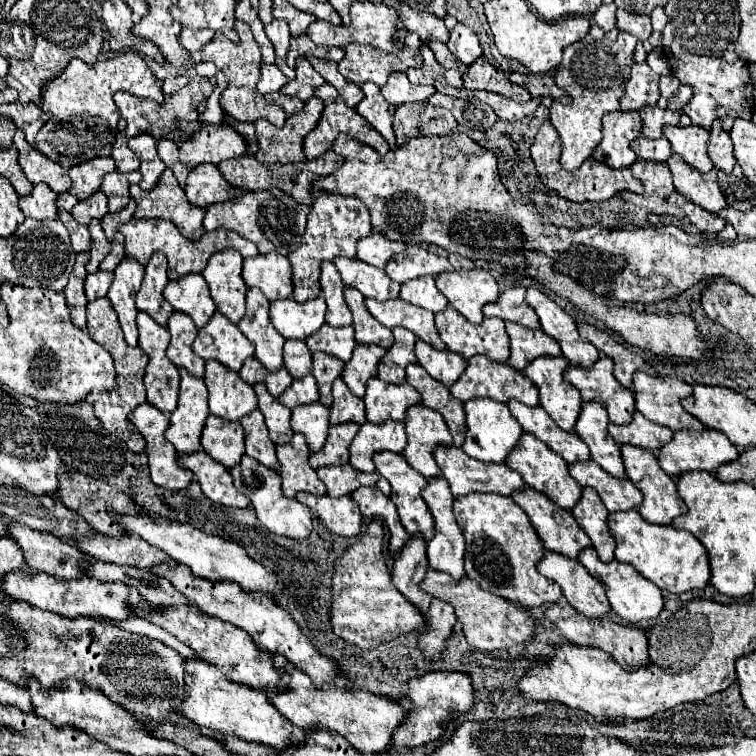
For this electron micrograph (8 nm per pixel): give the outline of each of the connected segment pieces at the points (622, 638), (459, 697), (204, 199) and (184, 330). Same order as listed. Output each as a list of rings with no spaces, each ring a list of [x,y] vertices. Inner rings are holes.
[[[559,602],[553,604],[551,608],[547,608],[545,616],[561,630],[561,634],[577,644],[577,646],[591,646],[591,648],[599,648],[607,654],[611,654],[625,670],[639,670],[641,666],[649,666],[651,658],[649,658],[649,640],[647,634],[641,628],[633,628],[633,626],[625,626],[607,618],[587,618],[583,614],[579,614],[571,604],[567,602]]]
[[[429,672],[421,678],[413,678],[409,684],[409,692],[405,694],[413,702],[413,708],[409,710],[405,722],[397,728],[397,734],[393,734],[395,746],[409,746],[417,748],[423,744],[429,744],[433,740],[439,740],[443,732],[447,730],[447,724],[451,720],[457,720],[463,716],[473,704],[475,704],[475,690],[471,684],[469,674],[463,672]]]
[[[199,164],[189,172],[185,194],[193,206],[207,208],[215,202],[227,202],[243,194],[241,188],[231,186],[213,164]]]
[[[173,312],[173,316],[167,322],[167,328],[171,332],[167,358],[177,368],[185,368],[191,376],[203,378],[205,362],[191,348],[195,336],[197,336],[197,328],[195,328],[193,320],[187,314],[183,314],[183,312]]]

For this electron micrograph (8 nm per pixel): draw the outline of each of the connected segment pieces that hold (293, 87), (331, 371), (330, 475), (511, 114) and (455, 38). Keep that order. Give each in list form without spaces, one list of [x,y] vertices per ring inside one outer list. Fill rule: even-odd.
[[[305,56],[297,58],[297,64],[295,64],[295,78],[289,80],[283,88],[281,88],[281,94],[285,96],[297,96],[301,100],[307,100],[313,96],[313,90],[317,86],[321,86],[325,80],[313,70],[313,66],[309,64],[309,60]]]
[[[315,352],[313,354],[313,376],[319,384],[319,394],[321,394],[321,402],[329,408],[333,404],[333,396],[331,396],[331,384],[335,378],[341,376],[343,370],[343,362],[331,354],[325,352]]]
[[[349,464],[343,466],[321,466],[317,476],[323,480],[327,488],[327,496],[349,496],[353,490],[361,486],[375,486],[379,474],[363,474],[353,470]]]
[[[489,92],[487,94],[487,104],[495,110],[495,114],[503,120],[521,120],[525,118],[527,114],[535,112],[535,108],[541,104],[539,98],[531,98],[529,102],[513,102],[509,98],[503,98],[501,94],[497,92]]]
[[[457,22],[455,28],[451,30],[447,48],[451,50],[451,54],[457,56],[457,60],[461,60],[461,62],[467,64],[467,66],[469,66],[471,62],[475,62],[475,60],[483,54],[477,34],[475,34],[471,28],[463,26],[461,22]]]

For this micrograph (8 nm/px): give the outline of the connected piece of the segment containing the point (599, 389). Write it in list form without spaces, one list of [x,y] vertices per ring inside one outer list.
[[[601,356],[591,368],[569,366],[563,378],[581,392],[585,402],[599,398],[613,424],[629,422],[635,412],[633,392],[613,378],[613,360],[607,356]]]

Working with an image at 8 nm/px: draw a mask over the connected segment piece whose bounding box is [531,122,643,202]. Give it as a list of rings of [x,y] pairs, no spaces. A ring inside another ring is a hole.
[[[545,122],[535,140],[533,140],[533,146],[531,146],[531,158],[537,166],[537,172],[539,172],[539,178],[541,182],[555,190],[561,198],[567,198],[571,202],[601,202],[601,200],[607,200],[611,198],[615,192],[621,192],[621,190],[631,190],[631,192],[637,192],[641,194],[643,186],[641,182],[631,174],[629,168],[621,168],[621,170],[615,170],[603,162],[597,162],[595,158],[593,160],[587,160],[581,168],[569,172],[565,170],[561,164],[559,164],[559,152],[561,152],[561,146],[559,146],[559,134],[557,130],[551,126],[551,122]]]

